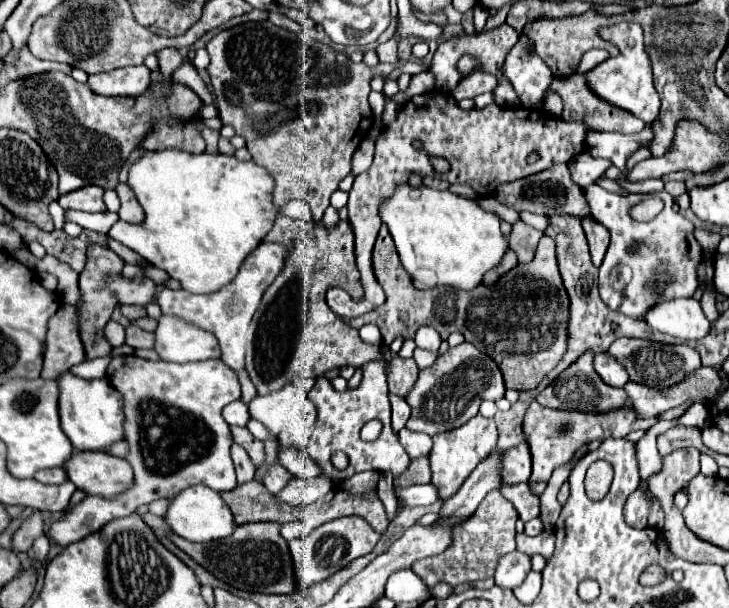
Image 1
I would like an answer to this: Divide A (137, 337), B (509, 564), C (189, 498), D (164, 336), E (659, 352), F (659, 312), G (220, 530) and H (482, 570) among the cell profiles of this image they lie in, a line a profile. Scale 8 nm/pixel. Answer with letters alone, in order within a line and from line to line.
A
B
C G
D
E
F
H

